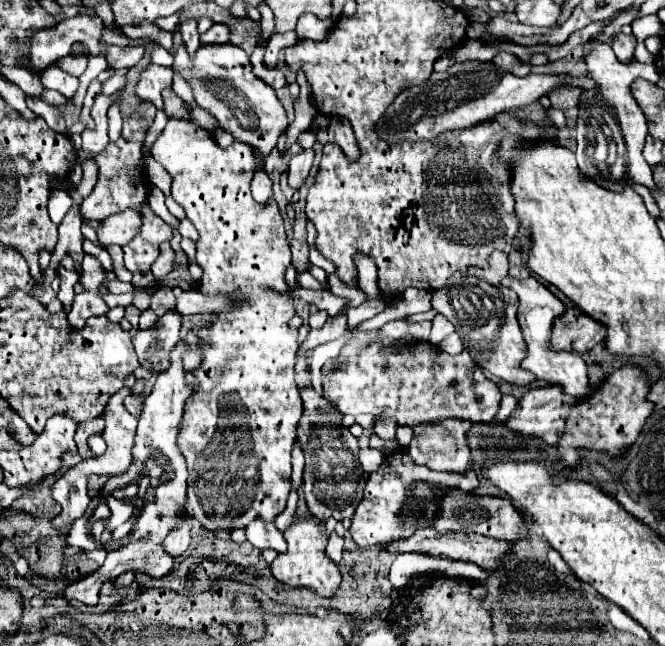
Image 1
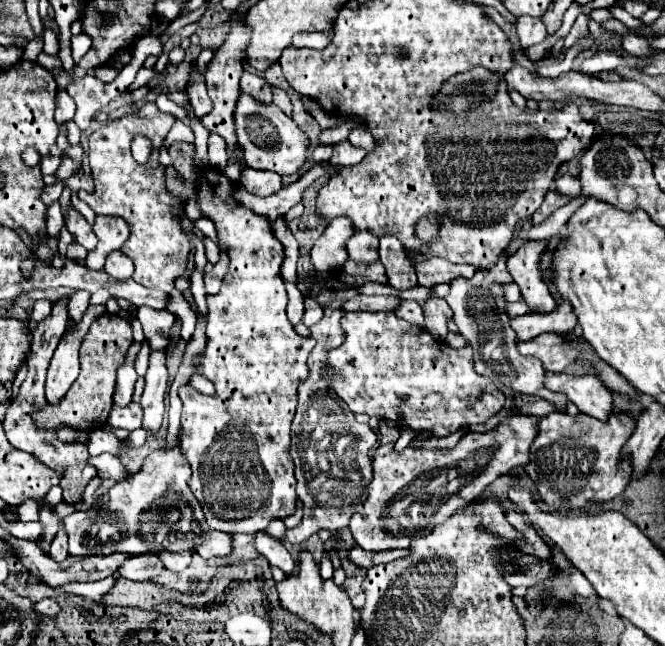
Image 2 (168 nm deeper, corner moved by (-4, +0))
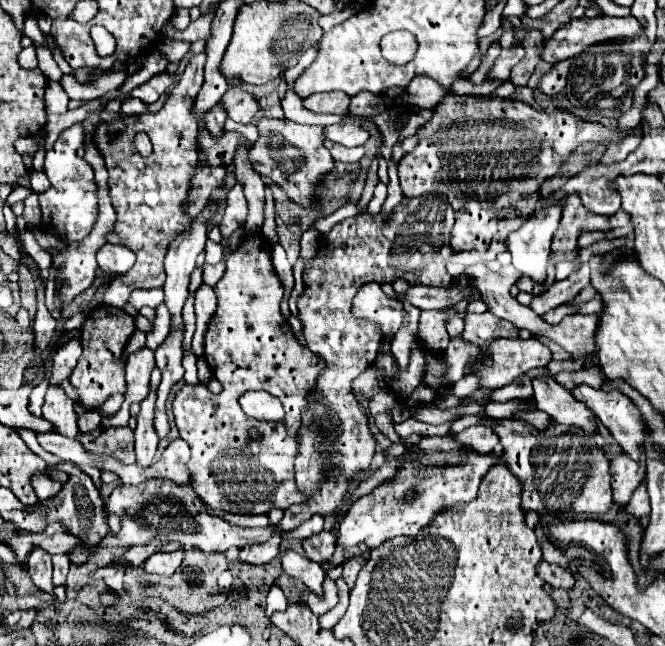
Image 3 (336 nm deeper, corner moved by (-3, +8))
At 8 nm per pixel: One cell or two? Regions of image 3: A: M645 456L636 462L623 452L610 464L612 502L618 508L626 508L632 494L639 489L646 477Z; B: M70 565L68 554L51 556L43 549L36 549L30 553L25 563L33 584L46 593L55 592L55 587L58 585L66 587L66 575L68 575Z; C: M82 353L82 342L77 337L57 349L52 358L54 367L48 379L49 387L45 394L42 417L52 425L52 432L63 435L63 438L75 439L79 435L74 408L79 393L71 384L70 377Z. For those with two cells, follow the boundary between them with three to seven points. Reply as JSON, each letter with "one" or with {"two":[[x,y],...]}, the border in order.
{"A":"one","B":{"two":[[52,556],[50,559],[52,583],[55,586]]},"C":{"two":[[49,386],[57,384],[74,402]]}}

